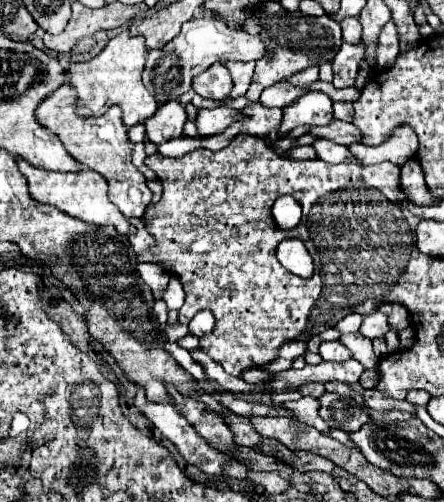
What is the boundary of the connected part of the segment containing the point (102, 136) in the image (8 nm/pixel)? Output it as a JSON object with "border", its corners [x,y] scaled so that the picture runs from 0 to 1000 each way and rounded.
{"border":[[[142,167],[92,203],[92,211],[83,215],[83,239],[137,275],[146,299],[173,323],[196,327],[205,339],[236,351],[236,359],[245,363],[245,398],[286,434],[318,434],[340,402],[340,378],[331,375],[327,351],[295,327],[300,283],[286,271],[286,251],[273,243],[273,215],[250,211],[227,235],[182,235],[169,227],[169,199],[173,187],[164,187],[164,171]]]}

